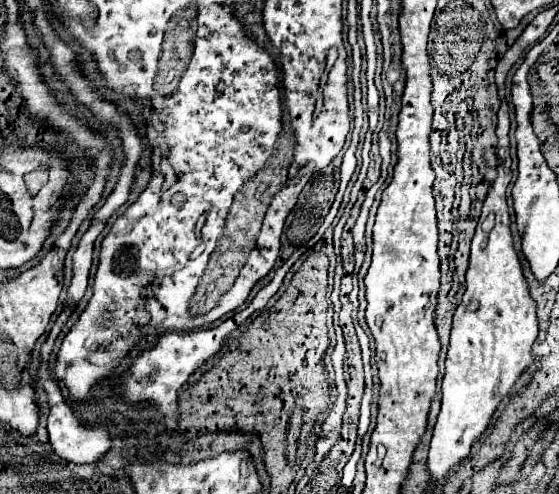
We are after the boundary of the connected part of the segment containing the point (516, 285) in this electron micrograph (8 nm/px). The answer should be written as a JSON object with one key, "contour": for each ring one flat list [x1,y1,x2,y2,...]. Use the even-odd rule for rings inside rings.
{"contour":[[507,102,501,104,499,110,499,168,497,180,493,182,485,202,477,232,471,244,471,260,467,270,467,290,463,294,463,302,455,310,451,344,445,362,443,376,443,400,441,412,437,416,437,424,431,438,429,450,429,472,431,478,443,478,447,472,469,456,475,440,485,432,489,420,497,408,497,404,509,394,515,380,523,374,523,370,533,362,531,346,537,338,537,316,535,316,535,300,529,294,527,280,523,276,523,266,517,256,513,236,511,236,511,218,507,206,507,186,511,182,511,158,509,158,509,110],[487,216,495,218,491,230,483,228]]}

